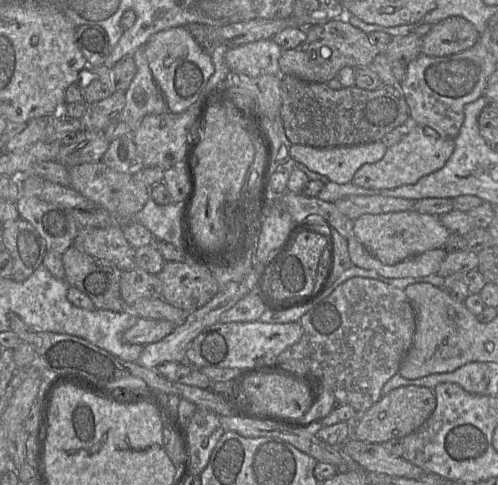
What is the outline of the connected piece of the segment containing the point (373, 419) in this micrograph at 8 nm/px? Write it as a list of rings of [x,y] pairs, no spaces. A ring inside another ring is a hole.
[[[403,386],[380,398],[367,410],[355,428],[355,439],[363,442],[382,444],[391,439],[405,438],[432,415],[437,405],[434,390],[424,386]]]

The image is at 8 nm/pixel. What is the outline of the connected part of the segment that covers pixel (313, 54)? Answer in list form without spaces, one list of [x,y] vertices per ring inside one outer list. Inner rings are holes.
[[[341,19],[305,28],[307,38],[293,49],[283,50],[278,64],[282,75],[292,75],[301,80],[327,83],[343,67],[369,67],[381,51],[372,44],[368,34]]]

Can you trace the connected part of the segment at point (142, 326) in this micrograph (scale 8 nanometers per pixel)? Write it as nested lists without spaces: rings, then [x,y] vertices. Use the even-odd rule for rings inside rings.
[[[139,318],[137,323],[122,335],[126,344],[148,345],[171,334],[176,325],[168,320]]]

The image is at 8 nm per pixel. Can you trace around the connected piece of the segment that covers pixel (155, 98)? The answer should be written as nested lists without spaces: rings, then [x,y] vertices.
[[[144,46],[134,52],[133,59],[137,73],[125,93],[126,103],[119,117],[119,120],[127,123],[132,130],[138,127],[145,116],[168,111],[150,70]]]

